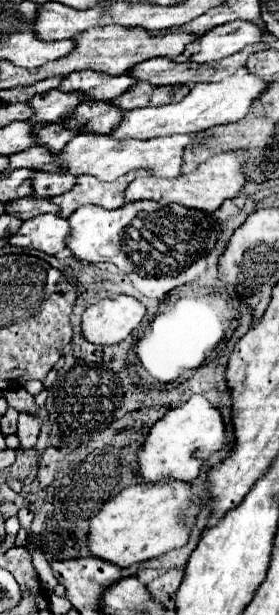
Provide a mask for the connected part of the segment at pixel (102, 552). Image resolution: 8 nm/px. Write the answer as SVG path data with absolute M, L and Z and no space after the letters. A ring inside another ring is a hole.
M162 480L156 484L136 484L118 492L90 520L88 550L92 556L120 568L146 562L188 542L192 522L200 512L200 500L192 496L186 482Z

